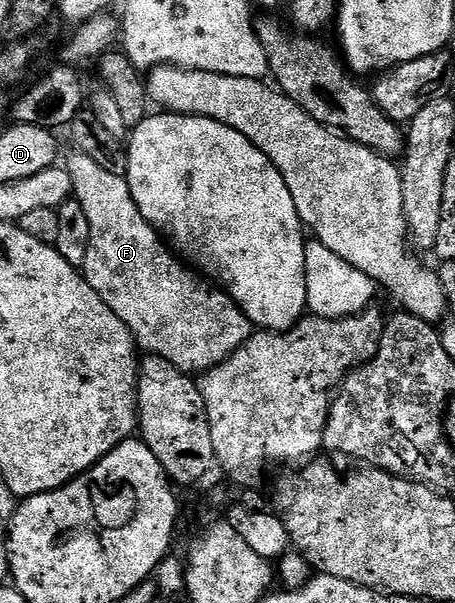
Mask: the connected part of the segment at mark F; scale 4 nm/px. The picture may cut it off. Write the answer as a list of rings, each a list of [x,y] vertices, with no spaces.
[[[71,152],[67,167],[73,183],[73,196],[83,206],[87,222],[91,225],[91,242],[87,246],[87,258],[83,265],[83,275],[91,290],[95,290],[95,294],[99,294],[99,298],[103,298],[103,302],[107,302],[107,306],[119,314],[142,353],[163,358],[180,372],[210,372],[231,358],[231,354],[235,354],[235,350],[239,350],[239,346],[243,346],[243,342],[247,342],[255,331],[247,314],[243,314],[228,292],[198,274],[192,267],[186,266],[174,255],[170,245],[163,242],[161,233],[149,225],[143,214],[139,214],[139,206],[135,206],[135,198],[131,198],[126,177],[116,177],[83,152]]]

